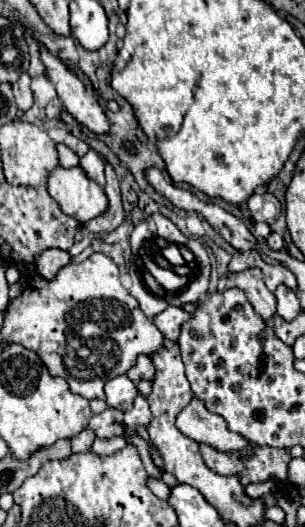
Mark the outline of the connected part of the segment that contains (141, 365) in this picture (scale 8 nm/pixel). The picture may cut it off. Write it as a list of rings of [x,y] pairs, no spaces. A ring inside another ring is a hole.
[[[140,355],[138,361],[136,361],[136,365],[134,365],[126,375],[128,375],[134,383],[138,383],[138,381],[142,381],[142,379],[152,381],[152,379],[154,379],[154,373],[156,373],[156,369],[154,369],[152,359],[150,359],[148,355]]]

